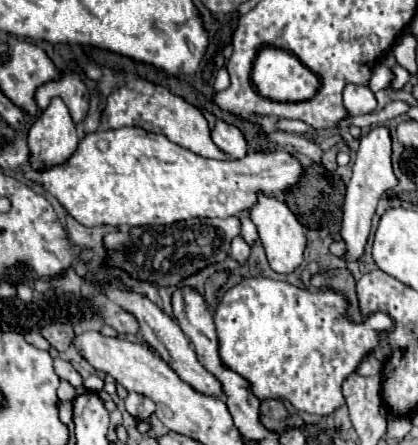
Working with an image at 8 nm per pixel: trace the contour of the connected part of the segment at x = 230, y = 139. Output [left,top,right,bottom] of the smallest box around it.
[212,120,248,158]

